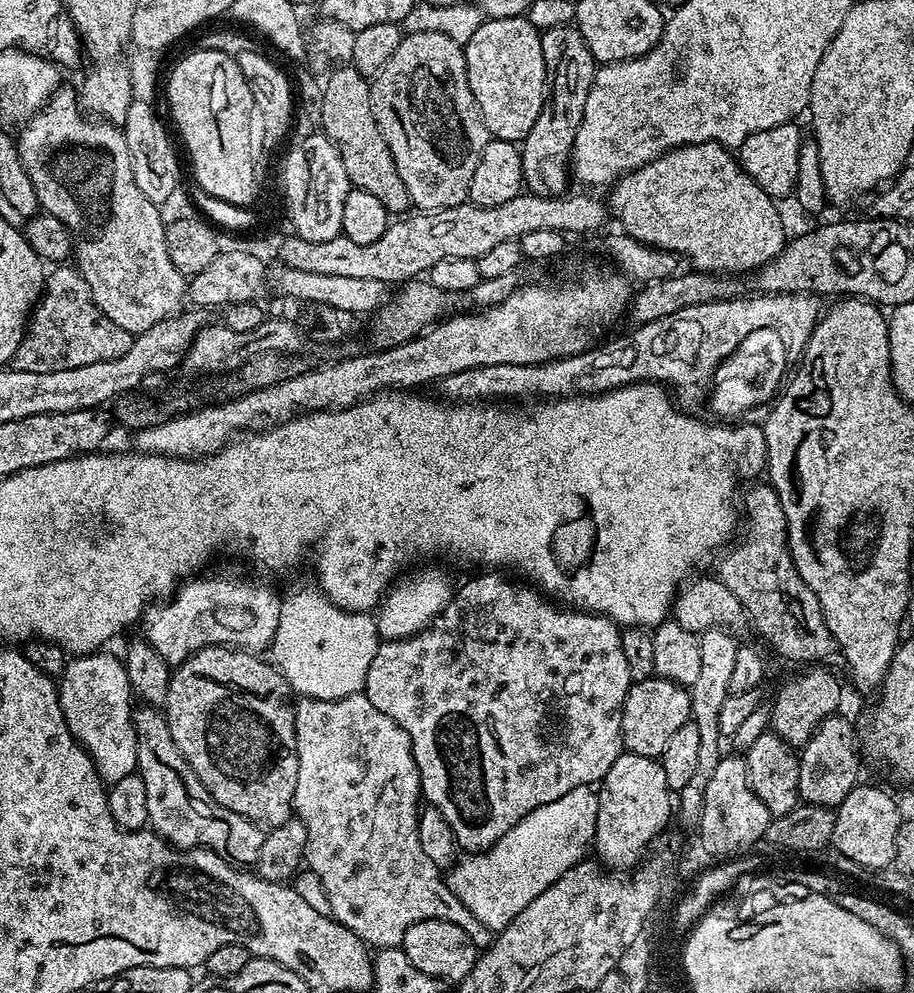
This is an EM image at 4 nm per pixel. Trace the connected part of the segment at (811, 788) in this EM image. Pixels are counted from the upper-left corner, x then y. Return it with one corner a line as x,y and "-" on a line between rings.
833,714
816,727
816,733
802,745
800,757
800,773
798,774
798,790
801,801
805,804
817,804
823,808
833,810
840,807
840,803
850,794
850,790
857,787
860,776
860,760
856,757
856,744
852,741
852,724
841,714

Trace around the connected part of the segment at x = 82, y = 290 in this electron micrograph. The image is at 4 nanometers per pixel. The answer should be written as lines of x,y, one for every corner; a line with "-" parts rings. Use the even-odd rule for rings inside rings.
56,266
47,273
42,295
33,307
28,327
16,353
12,355
13,372
46,374
56,370
74,370
94,362
122,358
130,350
133,333
122,330
92,301
90,286
75,266

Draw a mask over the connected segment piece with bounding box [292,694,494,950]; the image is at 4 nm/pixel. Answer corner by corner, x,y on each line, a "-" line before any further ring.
363,694
347,696
341,700
300,698
297,701
294,704
293,716
294,730
296,731
296,753
298,754
298,786
294,790
292,806
295,815
306,826
308,841
304,854
307,871
320,881
321,888
327,894
328,912
332,919
338,921
342,926
346,926
354,934
358,934
365,944
376,950
401,947
406,930
410,930
410,926
414,926
414,922
419,920
454,922
458,926
462,926
462,930
466,930
468,937
476,943
477,949
487,948
494,939
493,929
486,927
478,918
474,918
472,911
452,893
441,869
436,868
434,862
430,862
430,858
426,858
425,852
422,851
422,842
418,842
418,818
422,807
422,793
420,791
418,766
414,762
412,743
406,734
406,730
402,730
402,726
398,726
398,722
394,722
394,718
382,714
382,710
378,710
372,705
368,701
368,697

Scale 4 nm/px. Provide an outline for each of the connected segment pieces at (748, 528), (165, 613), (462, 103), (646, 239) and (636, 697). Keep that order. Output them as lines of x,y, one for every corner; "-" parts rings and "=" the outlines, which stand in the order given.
764,484
764,486
756,486
750,489
744,498
744,508
746,510
746,526
744,528
744,536
740,544
732,549
724,559
720,562
720,573
718,578
722,581
727,589
743,604
745,615
749,618
749,621
753,622
755,628
771,642
773,648
784,658
788,660
812,660
808,662
820,662
823,656
828,656
831,652
834,652
834,641
830,630
826,626
826,617
824,617
824,611
822,606
818,602
818,598
814,594
814,590
810,590
810,586
806,586
806,582
802,582
802,574
798,574
798,570
793,564
792,553
788,548
788,523
786,522
785,512
782,510
780,499
777,498
776,491
770,484
=
199,576
183,581
170,598
153,602
144,609
143,639
148,640
170,666
209,646
231,646
253,654
263,653
278,630
282,596
256,580
=
409,31
371,85
374,122
386,146
390,146
398,178
402,178
406,186
409,201
415,207
417,204
420,212
437,212
465,203
474,170
478,170
482,150
486,150
490,137
478,110
478,102
474,102
474,94
470,90
462,45
454,42
454,38
446,38
446,34
441,32
=
713,140
705,144
683,144
681,148
674,148
671,152
663,152
657,160
651,160
649,164
634,168
628,175
621,176
615,184
611,185
609,192
612,193
606,196
606,200
610,205
611,215
613,212
620,219
620,224
624,227
622,229
627,235
643,244
647,244
651,248
672,252
677,258
688,259
692,263
689,265
698,272
711,274
740,274
736,272
748,272
747,274
752,274
755,273
757,268
761,268
763,264
769,264
769,262
775,260
780,252
783,251
786,243
784,224
780,221
779,210
776,209
777,201
768,196
766,190
762,190
762,186
758,186
758,182
754,182
754,178
750,178
750,174
744,172
739,159
729,149
722,144
715,144
=
653,678
637,680
628,685
622,706
622,738
624,747
634,754
658,758
666,750
666,742
682,725
692,720
689,689
669,680

